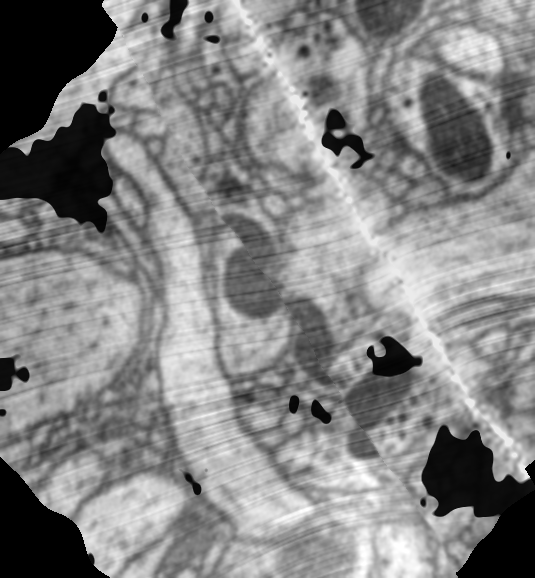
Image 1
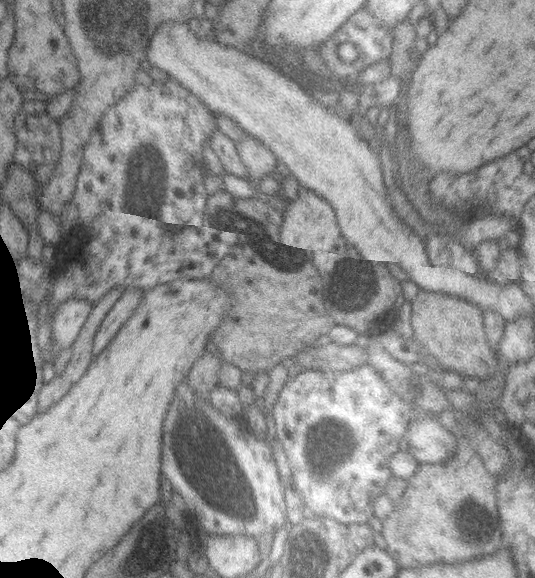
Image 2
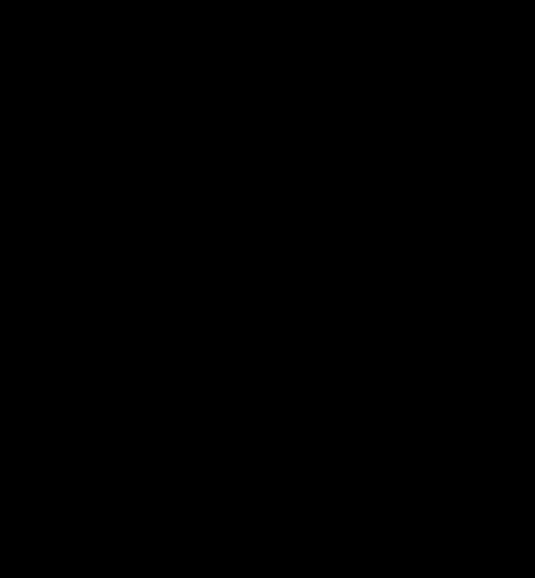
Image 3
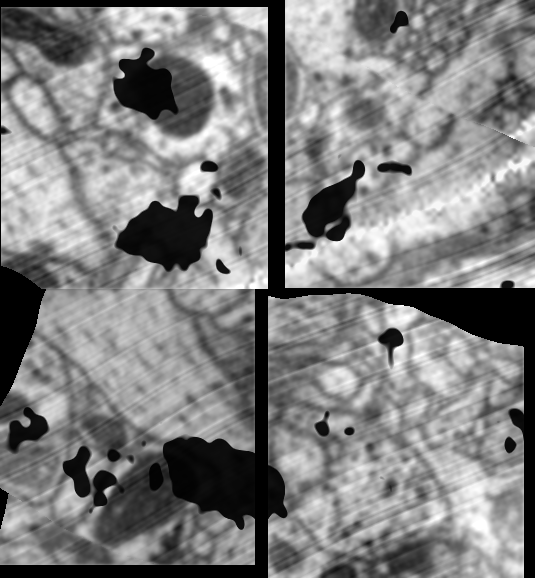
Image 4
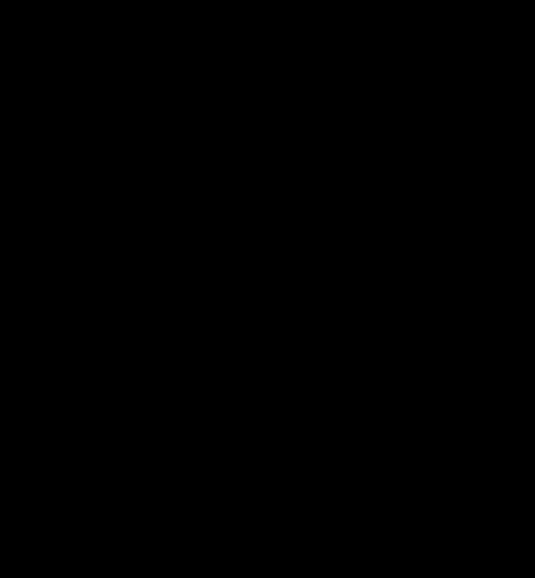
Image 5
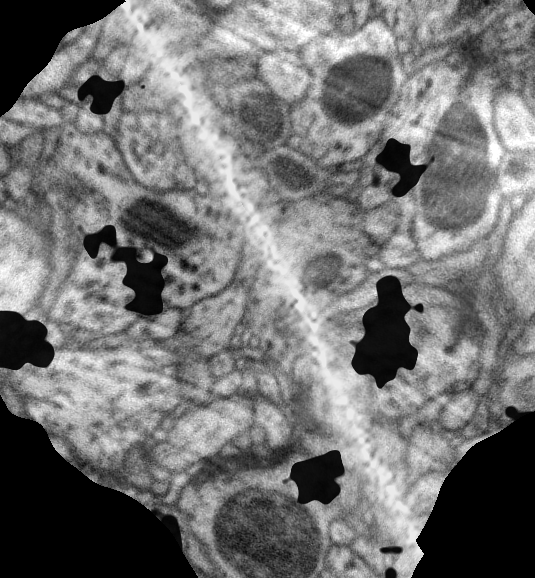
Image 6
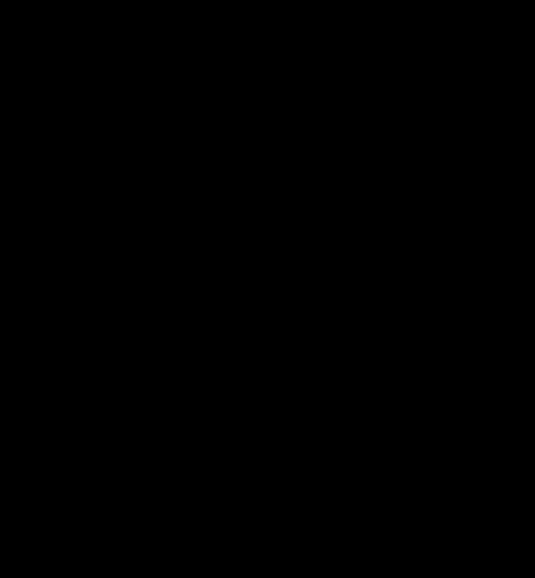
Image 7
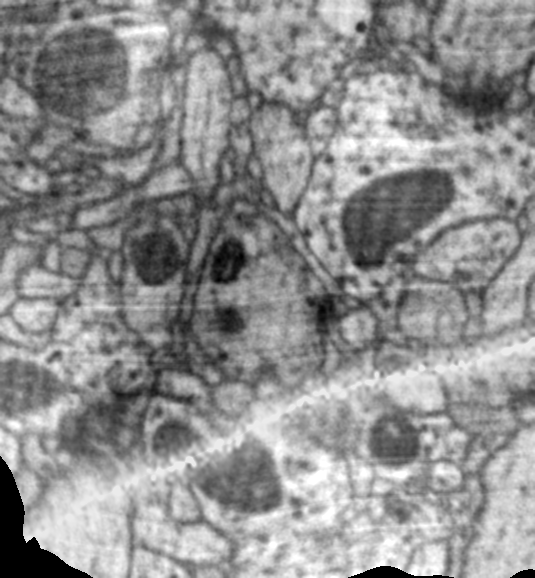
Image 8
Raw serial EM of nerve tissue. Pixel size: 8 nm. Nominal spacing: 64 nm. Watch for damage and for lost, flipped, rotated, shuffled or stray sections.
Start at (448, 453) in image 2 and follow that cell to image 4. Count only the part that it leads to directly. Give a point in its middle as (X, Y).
(195, 183)

